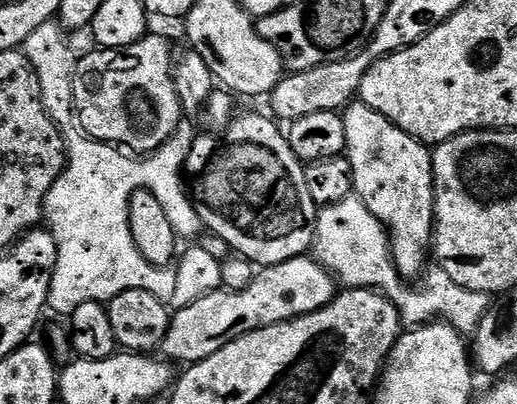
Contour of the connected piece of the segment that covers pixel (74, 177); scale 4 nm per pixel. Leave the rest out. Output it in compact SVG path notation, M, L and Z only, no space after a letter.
M57 20L45 21L32 35L28 35L24 46L26 58L32 63L36 75L40 79L42 98L46 109L50 112L50 118L58 124L66 139L66 168L63 169L60 179L52 183L52 191L44 199L42 216L45 228L56 239L58 254L56 255L56 271L52 275L52 283L48 287L48 299L46 300L49 312L69 315L80 307L80 303L92 303L101 301L108 303L116 295L124 291L148 291L156 295L156 299L167 303L176 295L176 275L174 269L153 265L140 255L136 243L132 239L132 231L128 223L130 214L130 197L136 191L147 189L160 199L160 207L168 211L168 219L172 219L172 227L179 238L197 238L203 232L204 226L200 215L196 215L191 194L188 192L187 182L184 180L186 160L190 154L192 144L191 134L179 131L165 141L159 149L149 155L131 155L121 148L115 147L105 141L95 141L93 137L87 137L81 128L76 127L76 110L74 107L74 67L76 56L70 50L70 41L67 30Z

